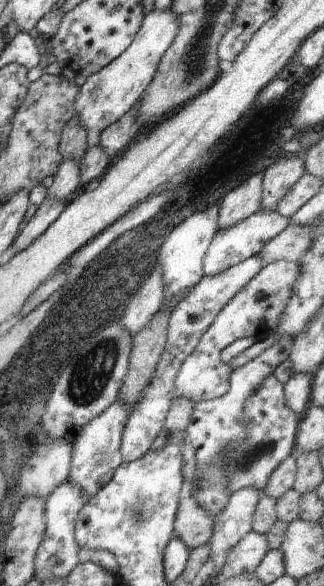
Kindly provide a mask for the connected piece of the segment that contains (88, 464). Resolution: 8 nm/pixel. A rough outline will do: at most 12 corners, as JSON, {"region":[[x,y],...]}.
{"region":[[116,398],[73,441],[68,480],[91,497],[124,462]]}

